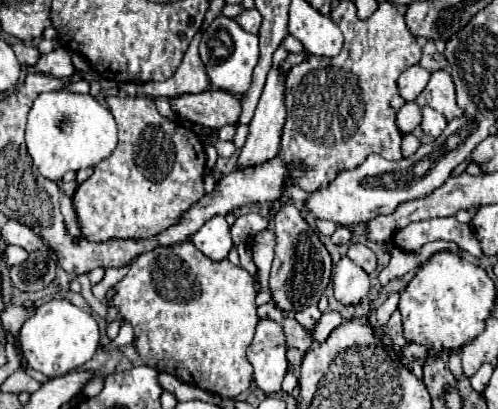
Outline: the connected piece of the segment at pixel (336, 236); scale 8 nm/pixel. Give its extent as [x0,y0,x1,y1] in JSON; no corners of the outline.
[332,225,352,247]

